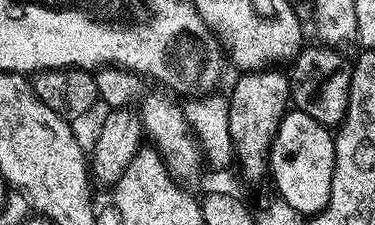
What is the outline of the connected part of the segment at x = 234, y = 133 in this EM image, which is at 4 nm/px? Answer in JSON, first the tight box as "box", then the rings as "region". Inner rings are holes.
{"box":[226,70,291,180],"region":[[[279,70],[244,72],[226,97],[229,106],[229,138],[235,144],[233,153],[237,168],[247,180],[259,180],[269,172],[271,143],[281,126],[281,118],[289,111],[291,82]]]}

